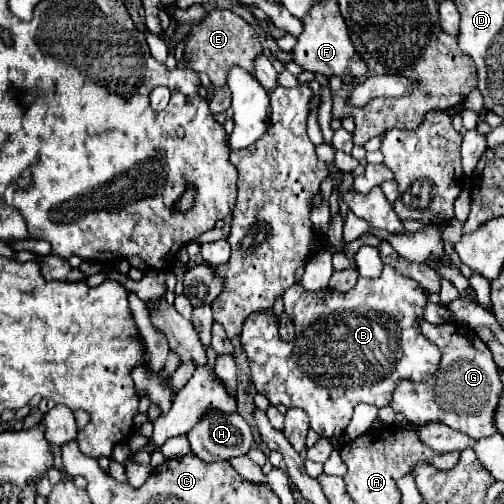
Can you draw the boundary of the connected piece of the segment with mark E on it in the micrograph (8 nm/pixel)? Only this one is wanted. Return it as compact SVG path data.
M231 11L209 13L209 17L205 17L205 21L201 21L199 25L195 25L191 29L191 37L185 45L185 55L189 57L187 67L197 73L205 73L217 89L225 87L227 73L233 65L245 69L247 73L253 73L255 59L261 53L263 53L263 47L259 43L257 31L245 19L241 19L239 15L235 15Z

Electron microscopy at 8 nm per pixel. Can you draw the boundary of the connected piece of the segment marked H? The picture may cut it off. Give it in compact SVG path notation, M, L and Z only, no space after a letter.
M211 409L187 433L187 439L193 455L211 463L247 455L253 443L253 431L237 411L223 413Z

